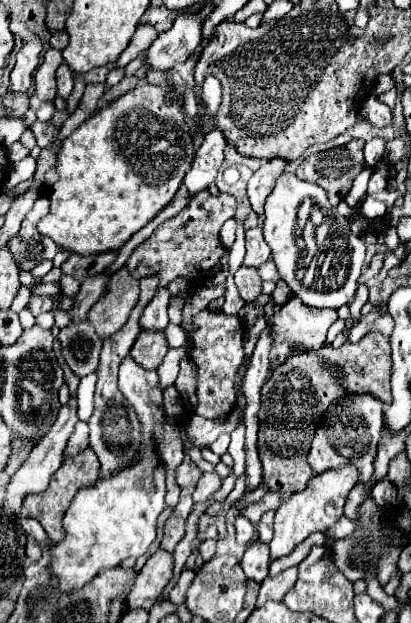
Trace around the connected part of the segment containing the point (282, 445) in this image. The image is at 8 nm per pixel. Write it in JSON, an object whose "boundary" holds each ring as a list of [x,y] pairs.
{"boundary":[[[379,331],[367,333],[361,341],[349,343],[345,341],[339,349],[325,345],[319,353],[299,353],[299,357],[291,357],[287,365],[281,365],[271,375],[271,381],[263,385],[263,405],[259,411],[259,457],[263,461],[263,479],[271,491],[291,495],[303,491],[307,481],[313,477],[311,467],[307,465],[307,449],[311,445],[311,437],[319,427],[319,421],[327,407],[335,403],[343,393],[375,393],[385,405],[391,403],[391,345],[389,337]]]}

